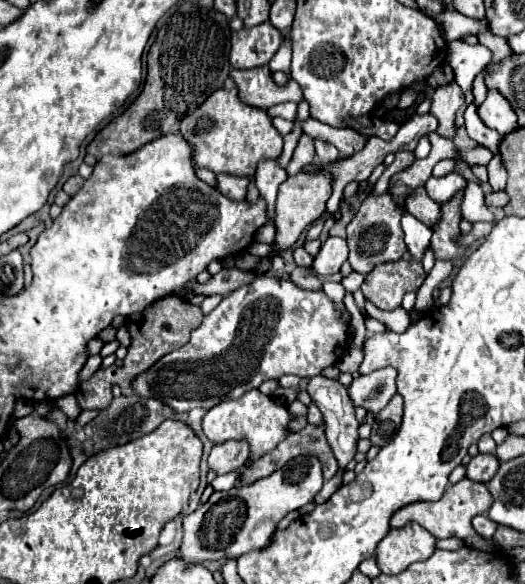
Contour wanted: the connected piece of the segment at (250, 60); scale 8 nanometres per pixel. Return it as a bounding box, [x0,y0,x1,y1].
[230,22,282,68]

